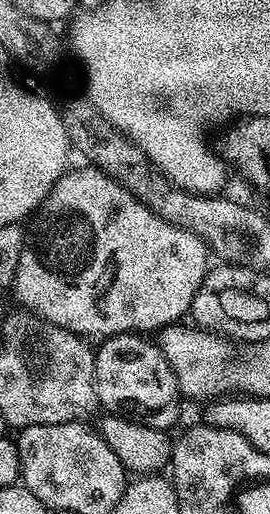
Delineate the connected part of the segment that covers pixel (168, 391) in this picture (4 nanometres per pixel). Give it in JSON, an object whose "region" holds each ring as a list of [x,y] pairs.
{"region":[[[118,333],[115,337],[105,338],[101,342],[102,346],[97,346],[94,355],[94,386],[98,403],[103,410],[106,408],[107,414],[126,417],[129,421],[138,421],[153,429],[170,431],[178,421],[178,380],[159,346],[149,345],[146,341],[149,340],[145,336],[136,333]]]}

